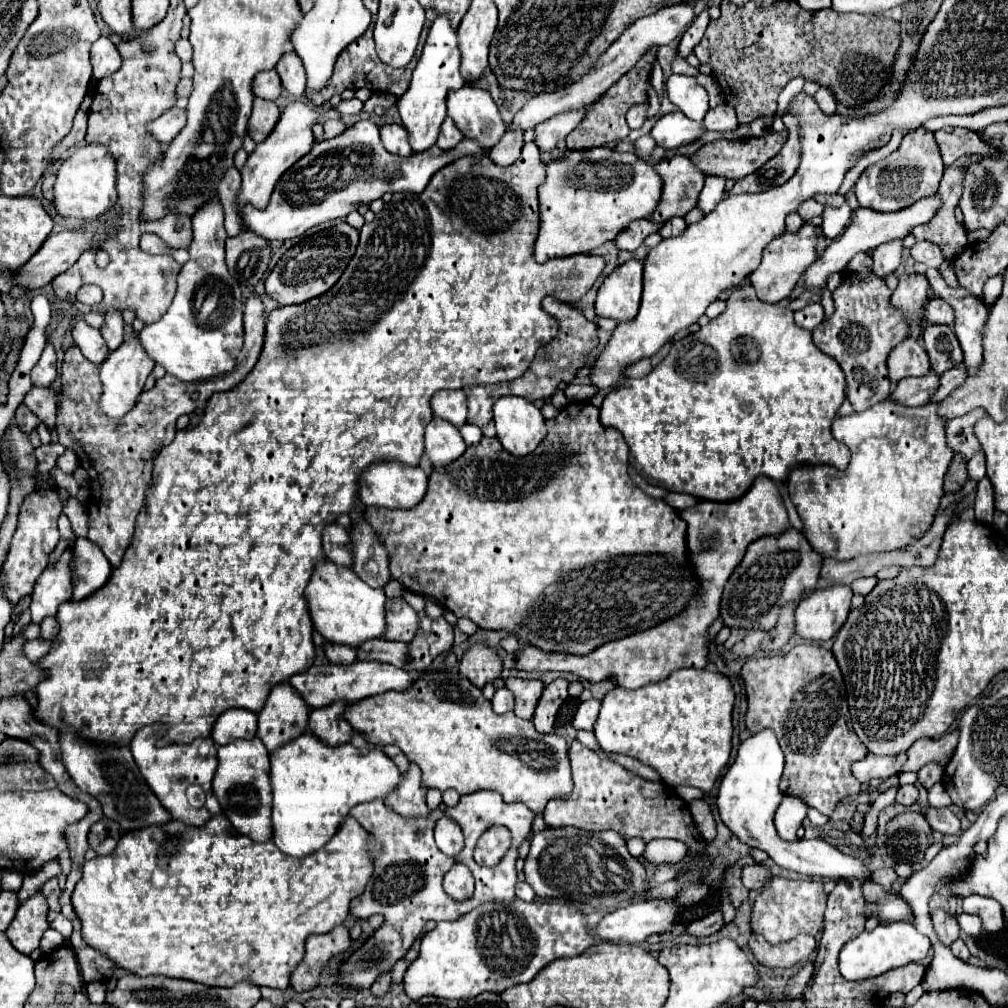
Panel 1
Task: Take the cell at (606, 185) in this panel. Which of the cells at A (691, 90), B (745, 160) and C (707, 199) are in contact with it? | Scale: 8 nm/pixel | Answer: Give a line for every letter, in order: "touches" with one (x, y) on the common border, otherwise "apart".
A: apart
B: apart
C: apart

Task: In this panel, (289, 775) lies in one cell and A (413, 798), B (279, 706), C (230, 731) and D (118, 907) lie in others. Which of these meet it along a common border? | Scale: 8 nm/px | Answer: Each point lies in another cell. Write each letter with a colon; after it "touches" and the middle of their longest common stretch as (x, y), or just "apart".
A: touches (394, 789)
B: touches (288, 741)
C: apart
D: touches (310, 853)

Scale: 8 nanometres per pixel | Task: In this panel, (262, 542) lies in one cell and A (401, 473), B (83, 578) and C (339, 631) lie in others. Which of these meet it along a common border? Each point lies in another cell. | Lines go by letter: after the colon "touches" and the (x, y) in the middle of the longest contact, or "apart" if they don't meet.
A: touches (375, 462)
B: touches (95, 590)
C: touches (304, 593)

